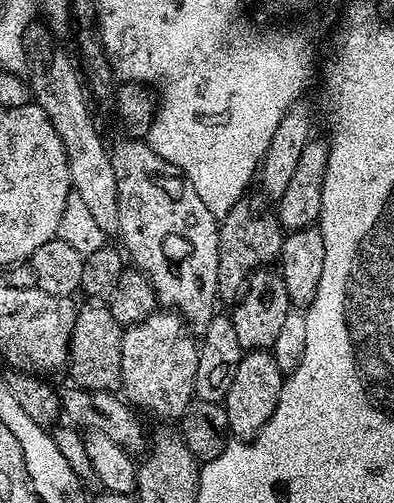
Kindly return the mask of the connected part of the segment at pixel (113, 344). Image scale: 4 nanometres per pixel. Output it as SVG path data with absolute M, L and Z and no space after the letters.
M105 305L82 306L77 312L75 329L69 342L69 362L67 375L78 387L88 391L116 392L121 385L121 332L123 324L115 321L115 317Z

